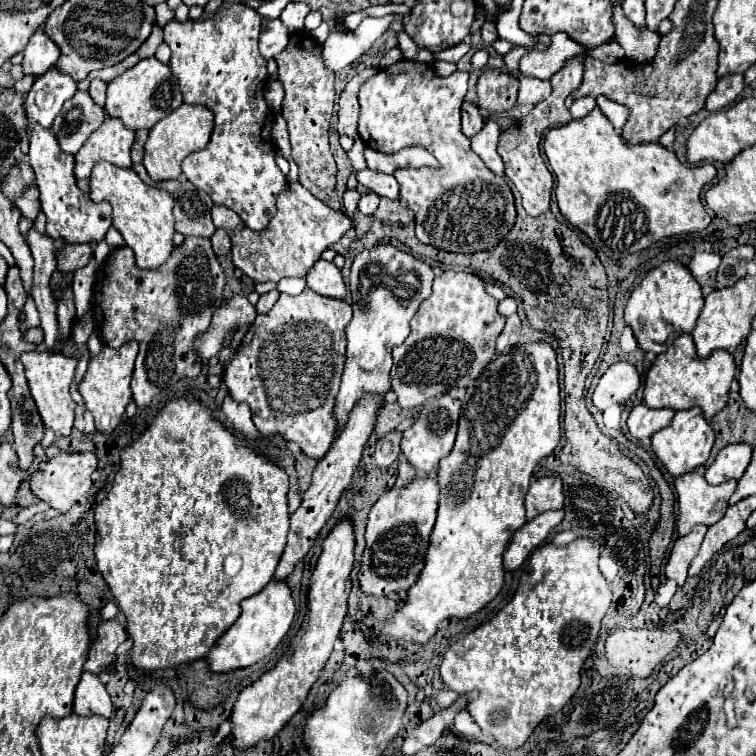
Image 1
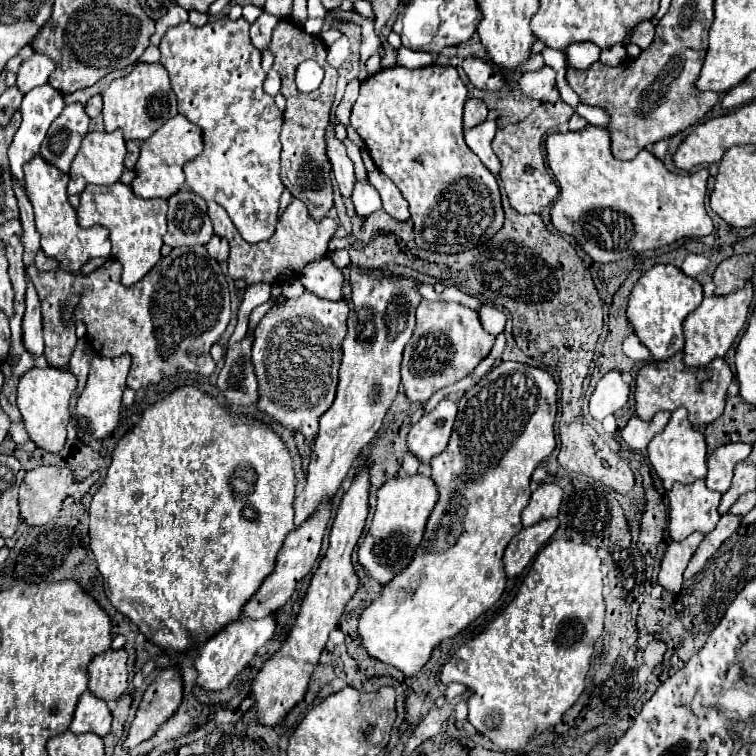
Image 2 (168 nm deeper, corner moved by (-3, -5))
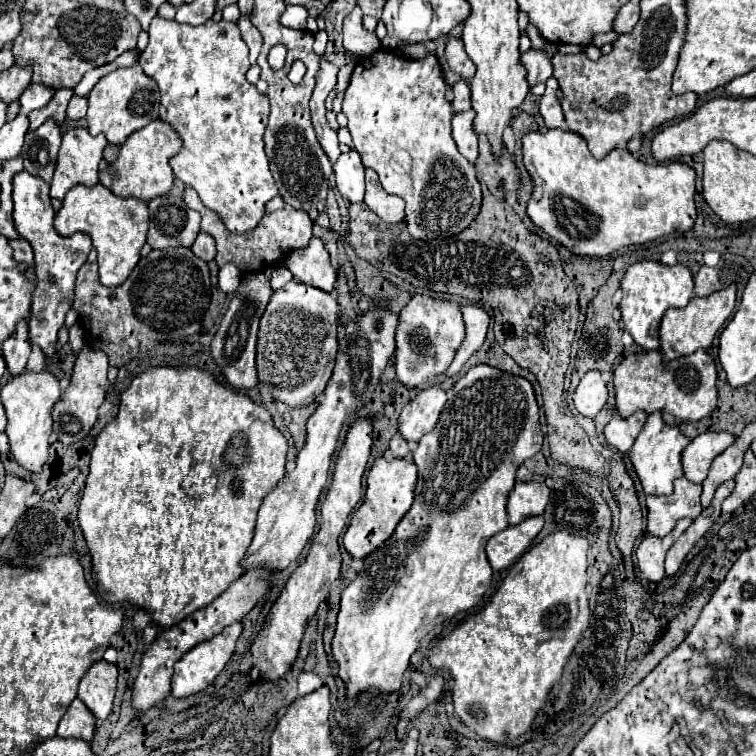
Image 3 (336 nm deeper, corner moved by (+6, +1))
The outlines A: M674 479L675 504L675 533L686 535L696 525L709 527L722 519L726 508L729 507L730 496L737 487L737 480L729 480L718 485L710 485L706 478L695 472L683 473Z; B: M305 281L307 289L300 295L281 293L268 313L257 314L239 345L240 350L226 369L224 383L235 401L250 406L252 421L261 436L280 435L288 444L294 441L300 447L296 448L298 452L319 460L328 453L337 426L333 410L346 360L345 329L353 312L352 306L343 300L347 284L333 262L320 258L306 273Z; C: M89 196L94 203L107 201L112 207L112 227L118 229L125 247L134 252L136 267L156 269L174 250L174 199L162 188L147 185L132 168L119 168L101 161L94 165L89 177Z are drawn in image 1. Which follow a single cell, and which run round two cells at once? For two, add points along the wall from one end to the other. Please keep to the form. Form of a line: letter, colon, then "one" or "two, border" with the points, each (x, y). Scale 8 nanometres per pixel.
A: one
B: two, border (307, 288), (311, 288), (323, 296), (342, 300)
C: one

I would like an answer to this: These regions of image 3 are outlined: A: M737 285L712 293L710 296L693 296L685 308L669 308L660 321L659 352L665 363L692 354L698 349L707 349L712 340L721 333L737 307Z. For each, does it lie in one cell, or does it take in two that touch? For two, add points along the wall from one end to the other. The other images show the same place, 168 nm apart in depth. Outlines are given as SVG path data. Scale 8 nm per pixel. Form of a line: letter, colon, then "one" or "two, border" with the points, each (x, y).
A: one

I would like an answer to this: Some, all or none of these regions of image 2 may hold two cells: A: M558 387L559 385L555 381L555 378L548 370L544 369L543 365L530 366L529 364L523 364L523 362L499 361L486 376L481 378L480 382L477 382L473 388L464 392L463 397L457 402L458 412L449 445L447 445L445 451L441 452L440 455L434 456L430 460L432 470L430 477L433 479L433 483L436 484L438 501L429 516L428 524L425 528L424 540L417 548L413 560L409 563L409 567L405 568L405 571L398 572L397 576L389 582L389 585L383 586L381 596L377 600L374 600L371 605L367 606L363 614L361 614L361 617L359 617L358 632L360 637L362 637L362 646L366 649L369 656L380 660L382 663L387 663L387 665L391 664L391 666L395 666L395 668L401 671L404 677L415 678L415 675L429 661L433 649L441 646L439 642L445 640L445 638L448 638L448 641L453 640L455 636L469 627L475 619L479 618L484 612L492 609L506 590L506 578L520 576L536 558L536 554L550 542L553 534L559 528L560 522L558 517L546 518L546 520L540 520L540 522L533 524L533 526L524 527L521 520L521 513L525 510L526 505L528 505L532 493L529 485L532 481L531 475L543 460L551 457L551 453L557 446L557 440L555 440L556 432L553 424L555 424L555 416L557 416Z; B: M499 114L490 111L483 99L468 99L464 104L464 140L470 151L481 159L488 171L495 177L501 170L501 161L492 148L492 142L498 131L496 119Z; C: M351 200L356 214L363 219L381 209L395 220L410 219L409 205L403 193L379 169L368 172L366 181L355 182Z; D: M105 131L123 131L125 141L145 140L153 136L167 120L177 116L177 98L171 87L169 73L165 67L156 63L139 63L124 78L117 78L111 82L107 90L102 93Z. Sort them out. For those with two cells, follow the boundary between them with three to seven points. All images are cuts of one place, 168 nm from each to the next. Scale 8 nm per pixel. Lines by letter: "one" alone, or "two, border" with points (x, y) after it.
A: two, border (523, 526), (504, 548), (501, 560), (506, 577)
B: two, border (490, 111), (486, 118), (476, 126), (464, 129)
C: two, border (366, 181), (376, 191), (382, 208)
D: one

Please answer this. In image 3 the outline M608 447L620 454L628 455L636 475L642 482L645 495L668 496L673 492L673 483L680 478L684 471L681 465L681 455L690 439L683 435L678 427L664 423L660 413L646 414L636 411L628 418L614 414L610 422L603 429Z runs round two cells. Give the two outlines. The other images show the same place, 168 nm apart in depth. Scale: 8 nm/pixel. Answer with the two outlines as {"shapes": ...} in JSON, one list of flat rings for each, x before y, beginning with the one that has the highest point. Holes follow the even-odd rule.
{"shapes":[[[636,411,628,418,614,414,610,422,603,429,604,438,608,447,615,449,620,454,626,454,634,445,638,434,644,428,648,414]],[[660,413,647,416,644,428,627,452,628,459,632,462,636,475,642,482,642,490,645,495,668,496,672,494,674,481,684,474,681,455,688,443,690,443,690,439,683,435,678,427,668,426,667,423,664,423]]]}

